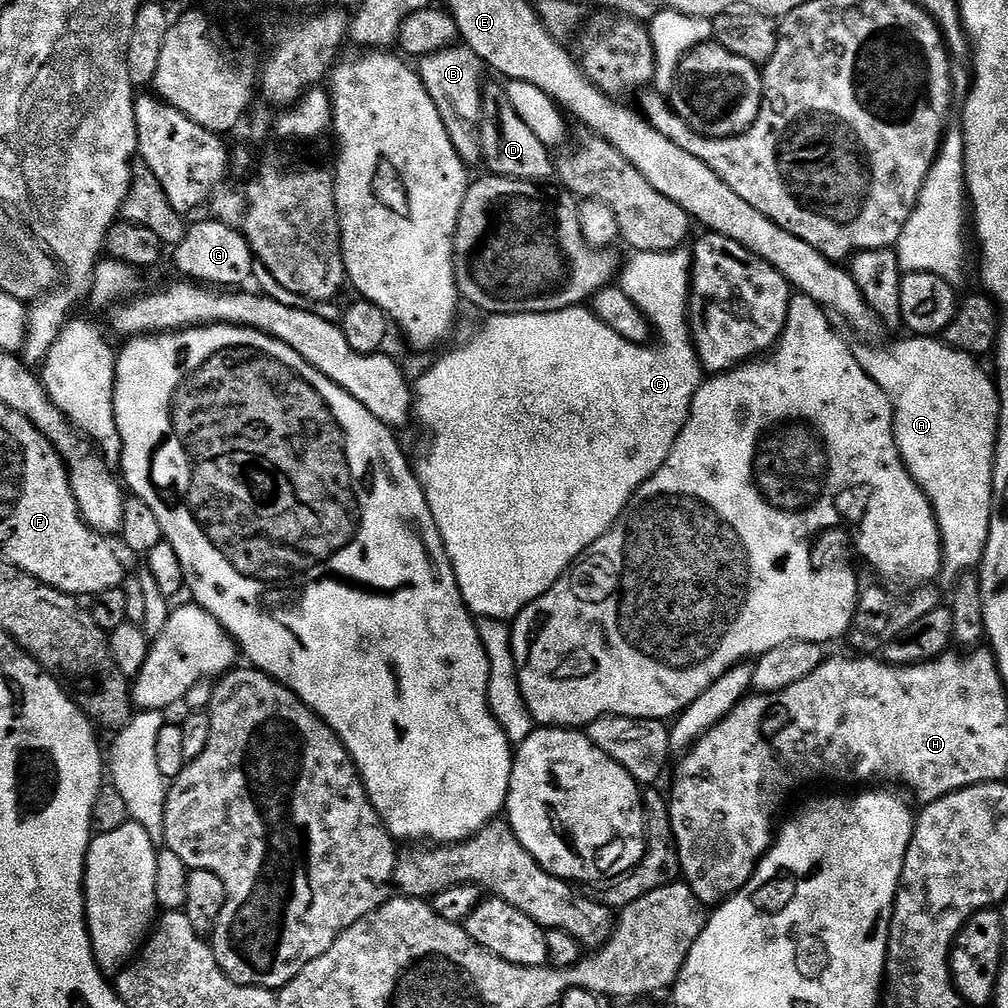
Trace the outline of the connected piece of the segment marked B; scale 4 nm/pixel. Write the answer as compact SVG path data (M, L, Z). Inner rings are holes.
M449 46L418 60L420 81L426 86L434 106L438 106L438 114L442 118L442 126L446 126L446 134L450 134L450 142L454 142L454 150L458 150L458 158L469 166L479 165L480 154L480 115L484 101L484 88L480 79L486 73L486 66L466 46Z

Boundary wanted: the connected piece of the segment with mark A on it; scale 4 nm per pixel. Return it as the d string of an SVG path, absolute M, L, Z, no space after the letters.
M913 335L912 340L900 340L893 348L871 348L871 343L860 342L864 344L855 345L854 351L856 361L870 374L870 378L876 383L882 391L888 395L892 403L892 413L894 414L894 434L896 435L896 445L900 451L900 456L904 460L906 470L914 478L914 482L926 494L930 506L936 515L938 530L940 531L940 545L944 553L942 554L942 564L940 566L939 579L945 580L948 586L958 582L973 570L979 569L980 562L984 558L984 551L990 538L990 522L994 511L994 493L992 490L992 467L996 461L996 435L1000 433L1000 394L996 387L996 381L991 375L984 373L984 368L979 359L971 356L969 352L959 352L957 348L952 348L945 344L943 339L933 338L931 336Z

